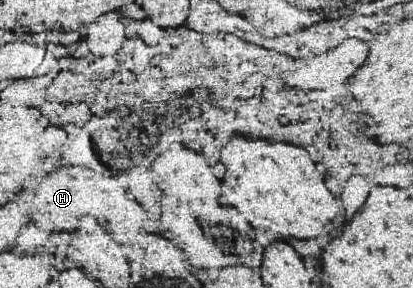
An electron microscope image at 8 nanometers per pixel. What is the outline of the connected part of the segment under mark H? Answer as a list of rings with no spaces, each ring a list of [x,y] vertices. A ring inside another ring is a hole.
[[[62,165],[60,169],[52,171],[38,187],[32,197],[32,221],[46,233],[66,231],[76,233],[80,221],[90,217],[96,221],[102,231],[114,239],[118,245],[132,245],[144,221],[144,211],[140,205],[126,199],[124,189],[120,187],[118,179],[104,175],[96,169],[78,167],[78,165]]]

